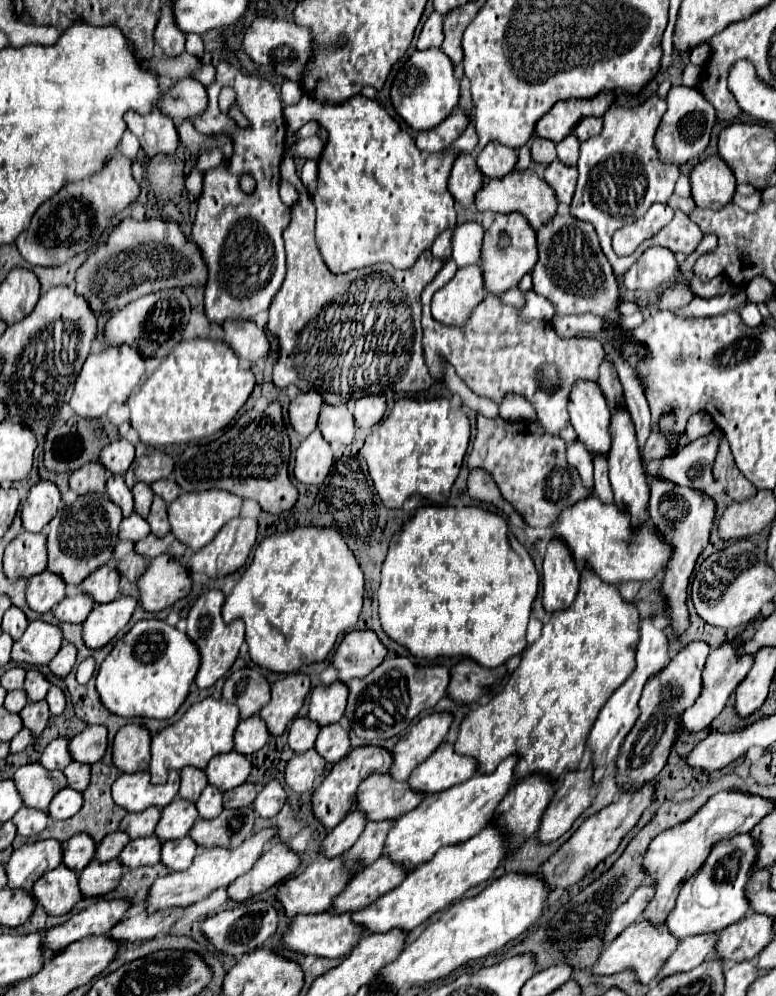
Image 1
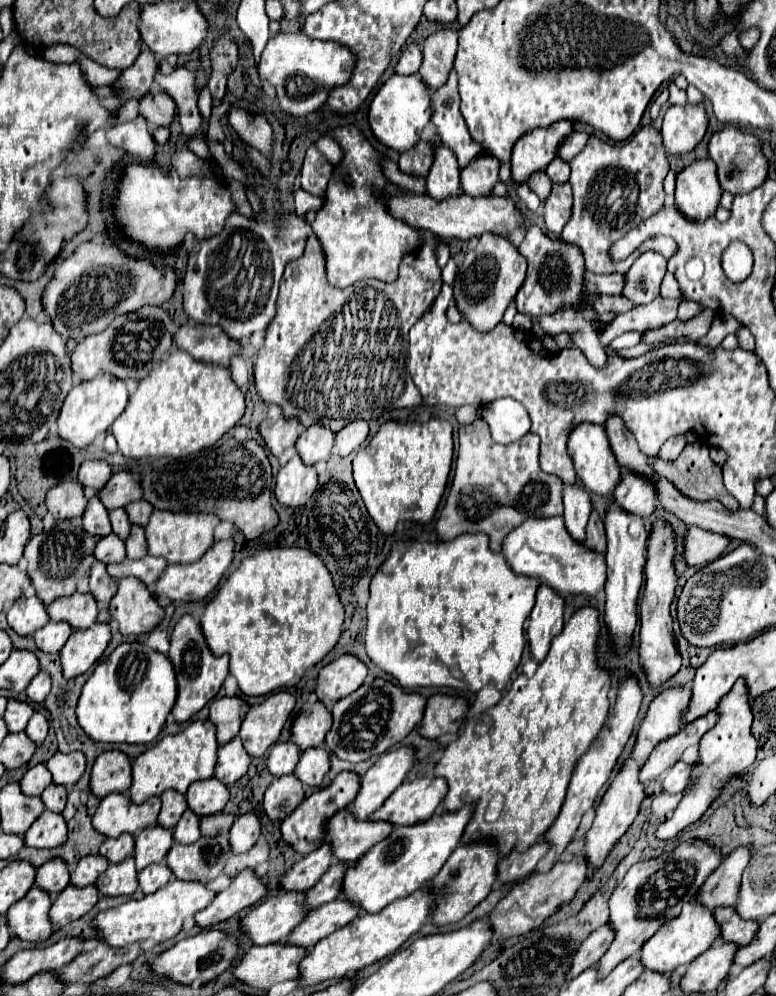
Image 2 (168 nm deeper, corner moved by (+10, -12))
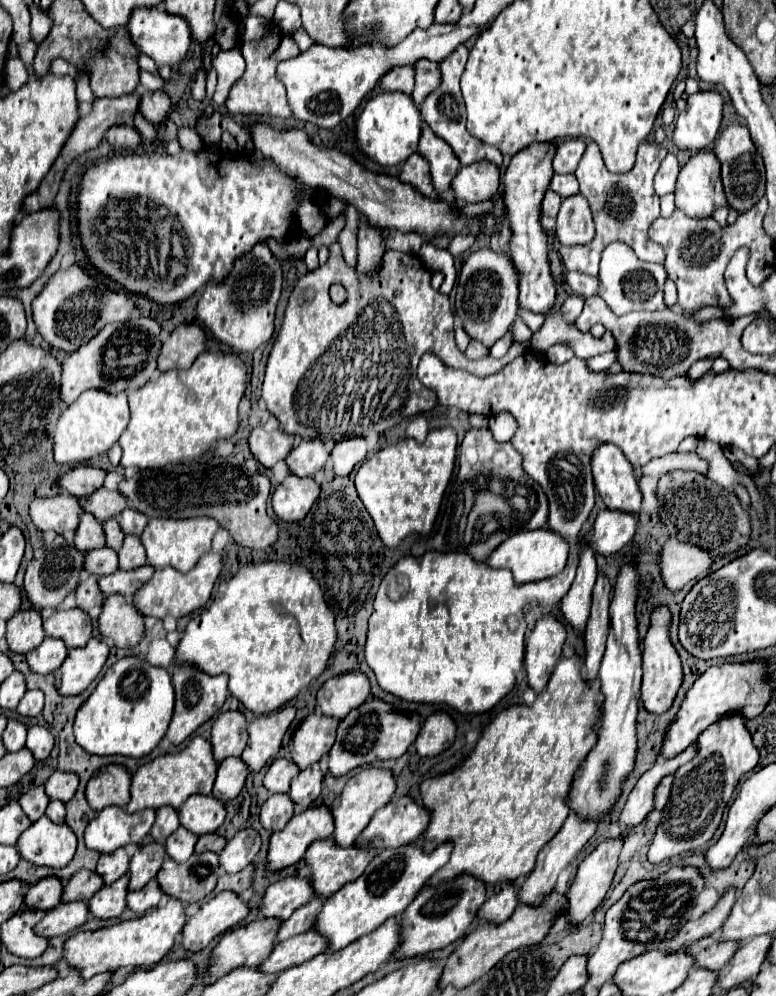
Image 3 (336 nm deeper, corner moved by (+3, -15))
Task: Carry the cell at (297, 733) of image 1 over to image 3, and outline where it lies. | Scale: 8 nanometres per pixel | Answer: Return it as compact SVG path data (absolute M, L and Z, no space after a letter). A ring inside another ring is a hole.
M276 758L264 776L264 786L270 792L288 792L288 784L298 772L300 768L296 762L286 760L286 758Z

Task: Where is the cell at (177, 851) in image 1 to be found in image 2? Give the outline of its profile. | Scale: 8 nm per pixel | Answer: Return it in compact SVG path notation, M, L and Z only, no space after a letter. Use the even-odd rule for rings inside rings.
M163 863L149 865L149 867L145 867L145 869L137 875L137 883L139 883L139 889L143 891L143 895L155 893L155 891L161 889L169 879L171 879L171 877L169 877L169 871L163 867Z

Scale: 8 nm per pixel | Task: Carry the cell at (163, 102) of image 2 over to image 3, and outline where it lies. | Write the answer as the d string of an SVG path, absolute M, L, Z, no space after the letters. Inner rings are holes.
M146 92L140 100L140 112L152 124L160 124L170 110L170 96L166 92Z

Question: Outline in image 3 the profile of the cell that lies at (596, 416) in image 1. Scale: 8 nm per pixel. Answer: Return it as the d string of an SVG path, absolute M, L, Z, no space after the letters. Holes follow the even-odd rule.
M598 444L592 454L592 476L598 494L612 510L638 514L642 492L632 464L614 444Z

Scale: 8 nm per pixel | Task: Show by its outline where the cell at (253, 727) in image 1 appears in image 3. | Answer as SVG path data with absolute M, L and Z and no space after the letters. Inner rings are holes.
M236 756L222 760L218 766L218 776L214 782L212 796L216 796L220 802L236 798L240 794L244 782L246 782L248 772L250 772L248 766L244 766L244 762Z

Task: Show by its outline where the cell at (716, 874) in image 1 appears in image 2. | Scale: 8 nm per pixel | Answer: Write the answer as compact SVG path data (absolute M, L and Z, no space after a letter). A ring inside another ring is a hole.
M695 899L689 905L683 905L683 913L675 917L669 925L661 925L661 929L639 949L635 957L639 957L643 969L655 973L673 973L677 967L691 963L697 955L701 955L709 945L717 941L717 923L713 921L713 911L701 907Z

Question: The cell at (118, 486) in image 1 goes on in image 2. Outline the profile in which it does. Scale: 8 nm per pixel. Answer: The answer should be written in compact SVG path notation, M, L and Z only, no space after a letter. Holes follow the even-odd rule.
M97 497L89 499L89 505L83 513L81 529L87 535L95 535L95 537L103 537L103 535L111 533L111 529L109 529L109 511L101 505L101 501L97 501Z

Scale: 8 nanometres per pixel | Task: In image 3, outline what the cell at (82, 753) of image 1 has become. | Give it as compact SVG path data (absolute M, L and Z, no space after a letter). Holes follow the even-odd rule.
M56 770L56 772L52 772L52 776L50 776L48 782L46 782L46 794L48 794L50 798L68 802L68 800L74 796L74 792L76 792L78 782L80 782L80 780L78 780L76 774Z

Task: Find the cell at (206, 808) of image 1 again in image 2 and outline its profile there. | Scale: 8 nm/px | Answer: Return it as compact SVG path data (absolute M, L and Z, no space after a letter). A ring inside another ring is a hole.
M185 811L179 819L179 823L173 827L173 839L177 843L183 843L183 845L189 845L189 843L195 843L199 839L199 817L193 817L193 813Z

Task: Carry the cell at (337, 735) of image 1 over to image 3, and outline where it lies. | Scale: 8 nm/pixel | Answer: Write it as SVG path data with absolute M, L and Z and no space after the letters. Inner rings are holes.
M318 764L308 766L306 770L302 770L292 780L292 786L290 786L292 800L300 808L308 808L320 796L320 792L322 792L322 780L324 780L324 774L322 774L320 766Z

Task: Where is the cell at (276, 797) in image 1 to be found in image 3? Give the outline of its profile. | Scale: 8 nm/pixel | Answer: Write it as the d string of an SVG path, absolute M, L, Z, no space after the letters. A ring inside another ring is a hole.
M254 828L240 830L232 840L228 840L226 848L220 852L220 864L228 874L240 872L246 868L254 856L260 852L262 838Z

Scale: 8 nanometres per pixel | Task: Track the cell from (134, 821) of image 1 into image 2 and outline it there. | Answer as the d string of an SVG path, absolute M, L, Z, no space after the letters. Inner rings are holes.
M133 837L105 839L99 847L99 855L105 857L109 863L121 863L123 859L133 855Z

